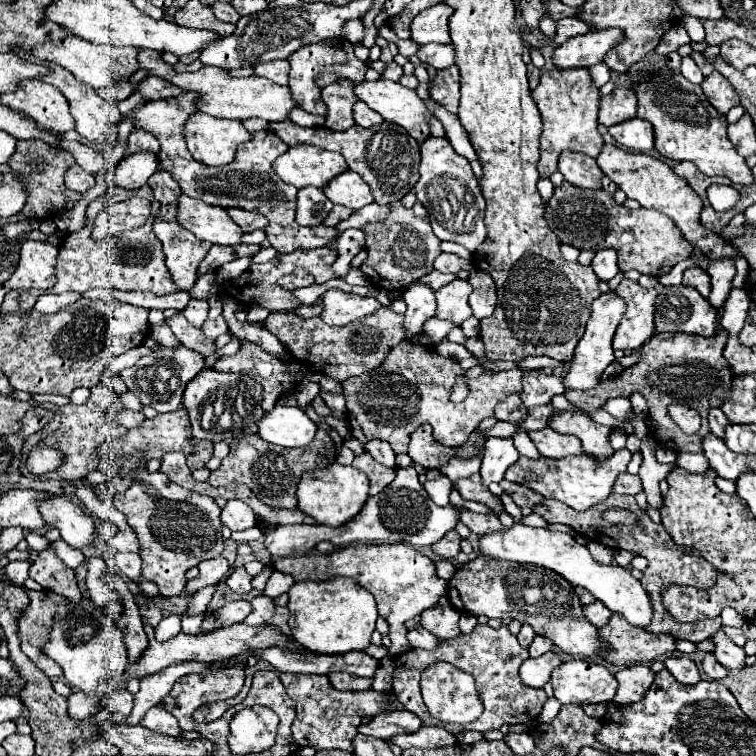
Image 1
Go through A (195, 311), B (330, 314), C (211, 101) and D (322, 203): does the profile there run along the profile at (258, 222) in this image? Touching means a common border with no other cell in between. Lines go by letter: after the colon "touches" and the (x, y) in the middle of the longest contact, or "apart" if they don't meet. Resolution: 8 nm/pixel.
A: apart
B: apart
C: apart
D: apart

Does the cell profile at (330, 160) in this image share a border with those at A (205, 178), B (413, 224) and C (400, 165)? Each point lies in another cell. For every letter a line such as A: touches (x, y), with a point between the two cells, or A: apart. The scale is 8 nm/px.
A: touches (281, 178)
B: apart
C: touches (324, 149)

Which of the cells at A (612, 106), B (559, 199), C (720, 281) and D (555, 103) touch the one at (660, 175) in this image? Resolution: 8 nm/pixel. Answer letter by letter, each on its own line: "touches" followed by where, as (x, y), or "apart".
A: apart
B: touches (671, 221)
C: touches (734, 266)
D: touches (600, 151)

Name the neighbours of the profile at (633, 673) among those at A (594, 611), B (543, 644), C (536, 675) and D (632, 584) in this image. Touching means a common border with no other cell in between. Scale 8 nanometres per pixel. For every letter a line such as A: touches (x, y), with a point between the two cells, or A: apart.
A: apart
B: apart
C: apart
D: apart

